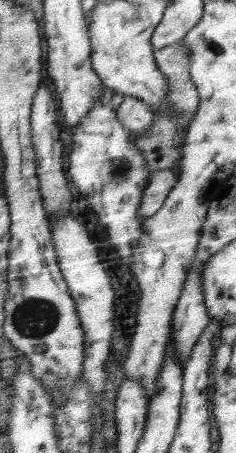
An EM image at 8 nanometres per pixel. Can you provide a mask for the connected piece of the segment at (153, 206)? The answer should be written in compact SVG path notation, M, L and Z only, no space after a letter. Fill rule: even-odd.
M173 169L158 170L146 188L138 216L155 216L163 208L178 181L178 174Z

